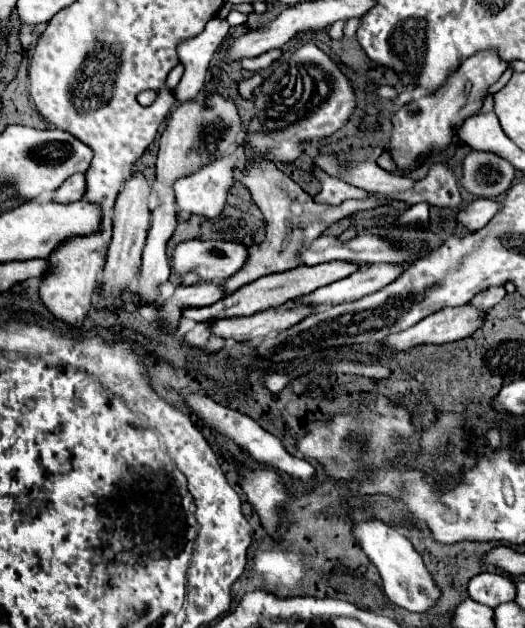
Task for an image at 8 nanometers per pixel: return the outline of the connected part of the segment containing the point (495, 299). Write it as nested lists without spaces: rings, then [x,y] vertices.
[[[498,286],[498,288],[486,288],[486,290],[482,290],[480,294],[476,294],[476,296],[470,300],[470,306],[486,312],[486,310],[490,310],[492,306],[496,306],[504,296],[506,296],[506,290],[504,290],[502,286]]]

